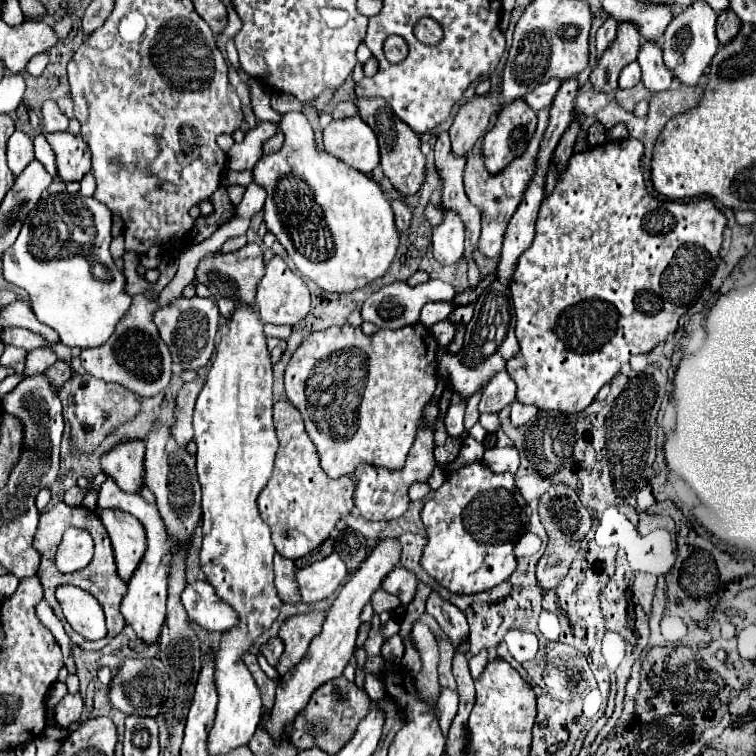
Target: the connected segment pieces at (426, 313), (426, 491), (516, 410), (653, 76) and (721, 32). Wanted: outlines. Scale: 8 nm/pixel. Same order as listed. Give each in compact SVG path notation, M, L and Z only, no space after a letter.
M453 300L427 302L427 304L423 306L423 310L421 310L421 318L419 318L419 322L421 322L423 326L431 328L433 324L437 324L437 322L445 320L445 318L447 318L447 316L449 316L453 310L455 310L455 304L453 304Z
M417 482L417 484L413 484L411 490L409 490L411 500L421 500L421 498L425 498L425 496L429 496L429 494L431 494L431 488L429 488L427 482Z
M517 400L511 404L511 422L515 426L527 424L535 414L537 414L537 408L535 406L525 406L525 404L517 402Z
M643 40L641 42L641 52L637 56L641 70L643 70L643 84L651 92L663 92L671 86L673 82L673 72L665 66L663 62L663 48L657 42Z
M727 8L717 16L717 38L721 44L725 44L727 40L733 40L739 28L741 28L741 20L737 18L737 14L733 14L731 8Z

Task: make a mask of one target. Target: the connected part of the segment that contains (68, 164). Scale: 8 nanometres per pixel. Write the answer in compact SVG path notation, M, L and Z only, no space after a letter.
M69 132L45 134L47 142L55 152L57 174L63 182L79 182L91 170L91 156L81 136Z

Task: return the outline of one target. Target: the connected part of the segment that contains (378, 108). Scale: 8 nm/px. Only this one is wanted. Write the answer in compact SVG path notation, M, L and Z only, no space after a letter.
M379 96L355 98L355 106L359 110L359 116L373 128L373 132L379 140L381 168L383 168L385 178L389 178L401 194L415 194L425 180L425 156L421 152L419 136L401 118L397 118L393 114L393 110L389 108L389 104Z

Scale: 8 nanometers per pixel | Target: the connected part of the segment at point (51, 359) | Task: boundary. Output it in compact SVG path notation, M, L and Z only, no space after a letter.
M35 348L29 352L27 356L27 366L25 366L25 374L33 376L33 374L43 374L49 366L53 366L57 360L57 354L51 348Z

